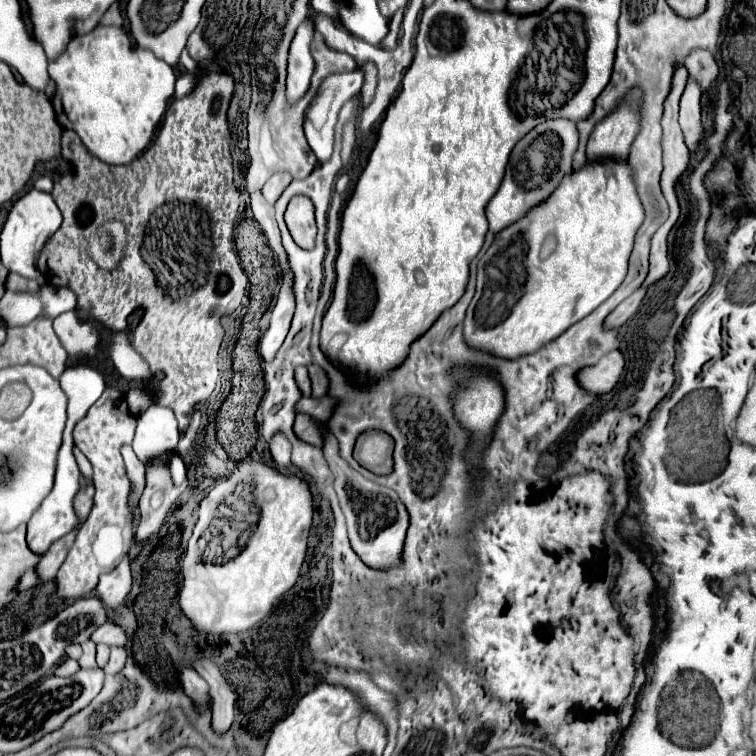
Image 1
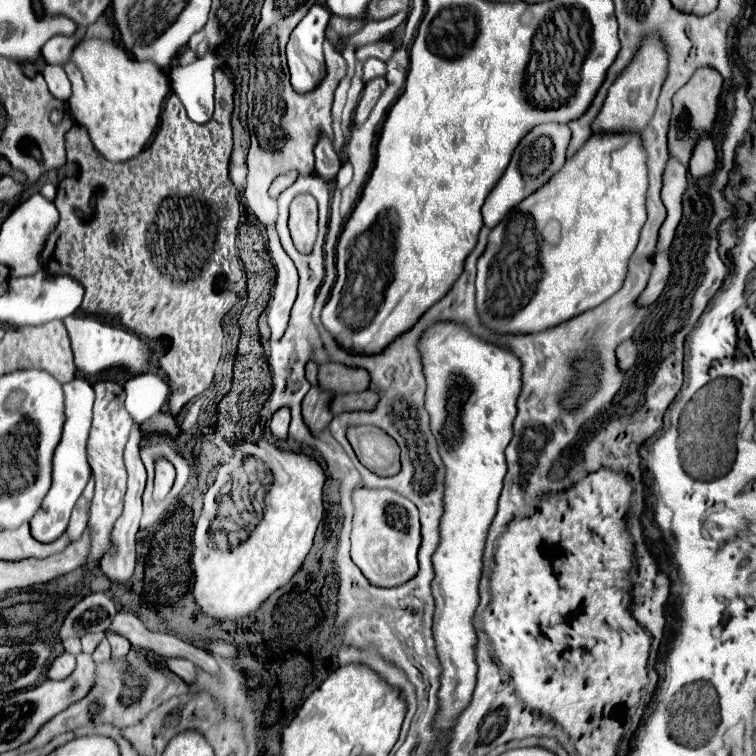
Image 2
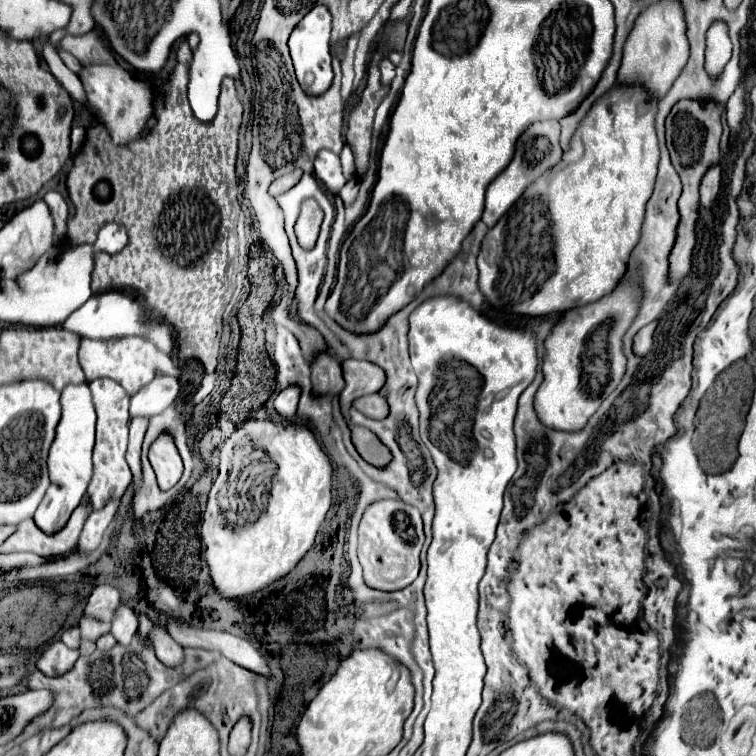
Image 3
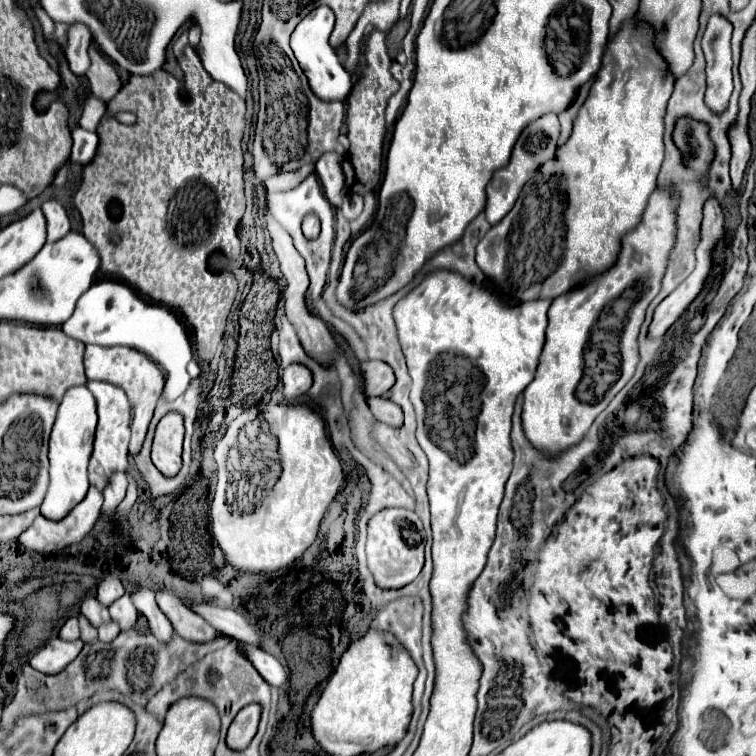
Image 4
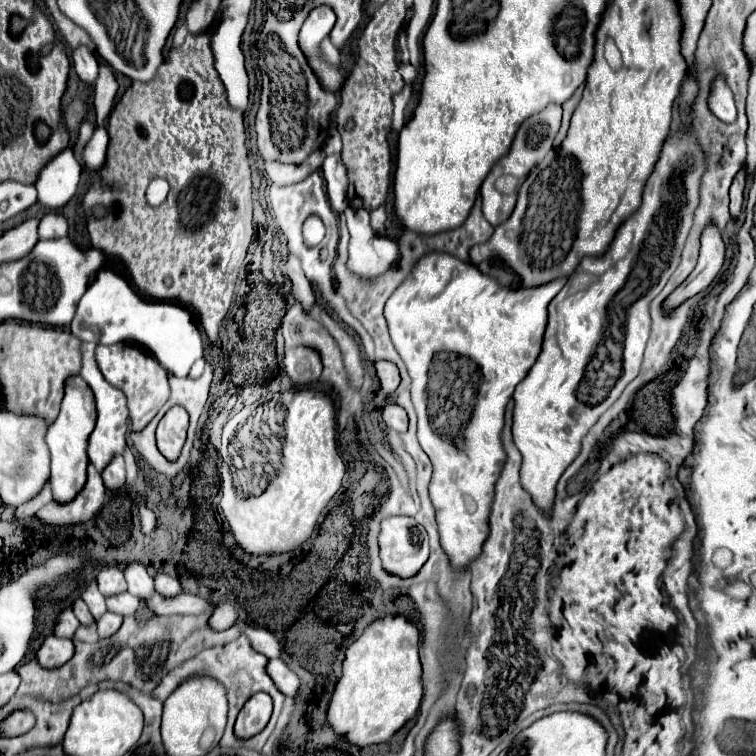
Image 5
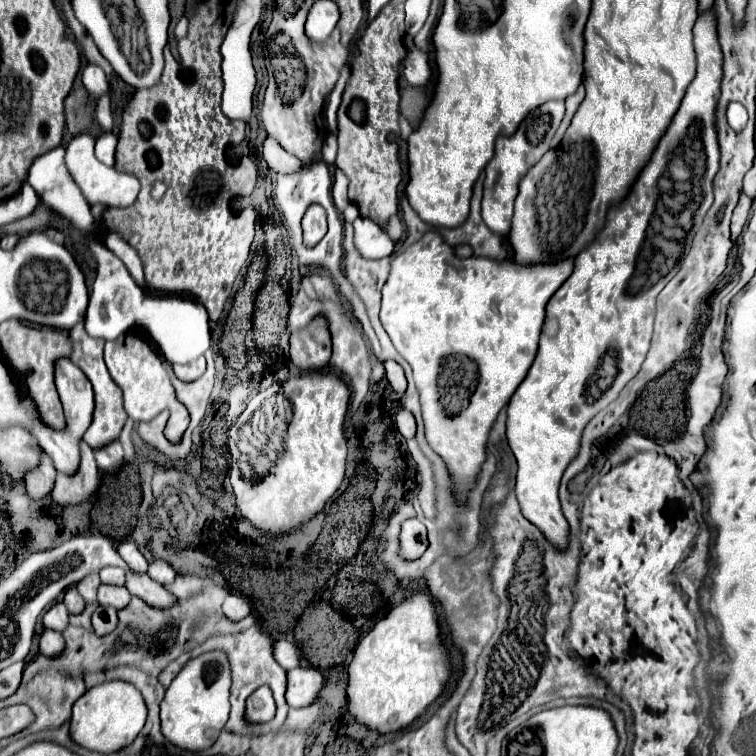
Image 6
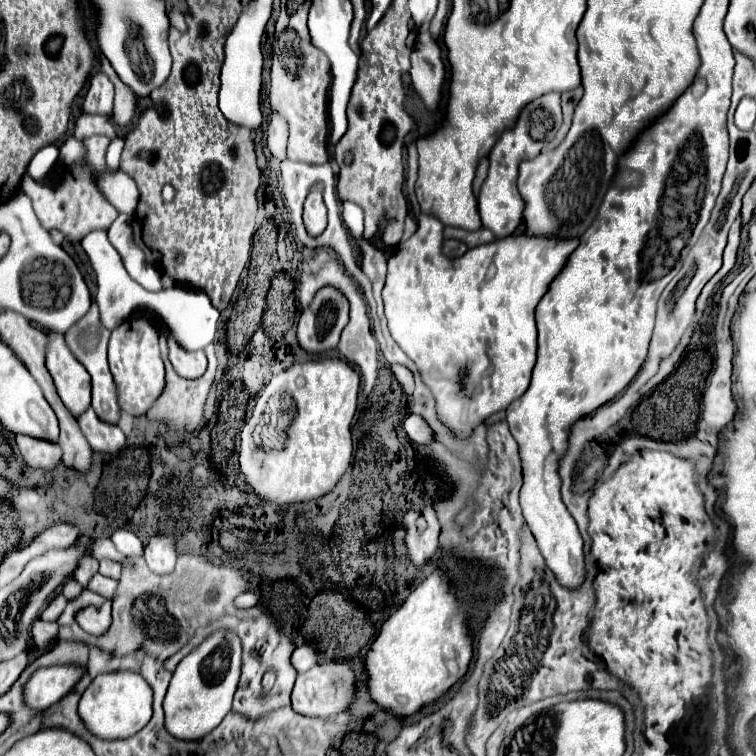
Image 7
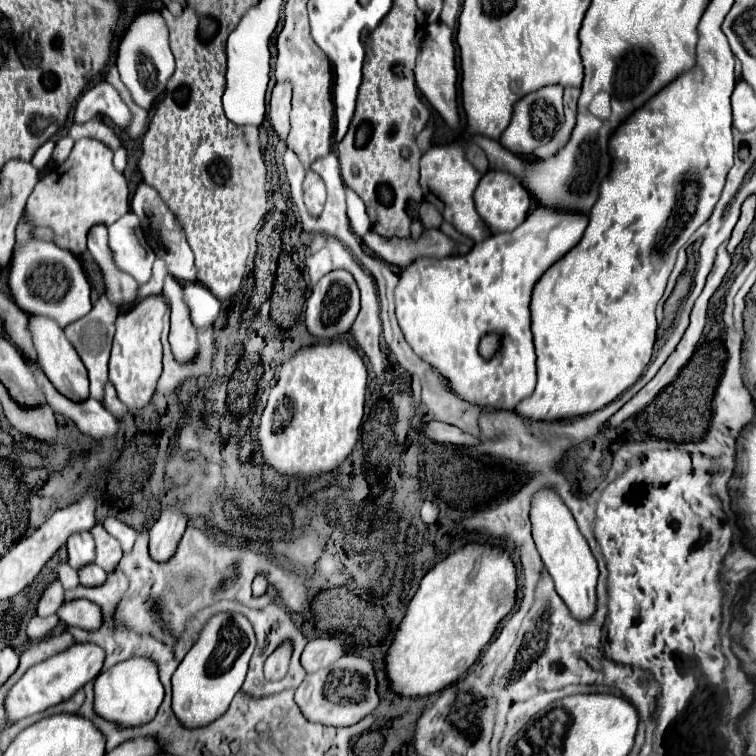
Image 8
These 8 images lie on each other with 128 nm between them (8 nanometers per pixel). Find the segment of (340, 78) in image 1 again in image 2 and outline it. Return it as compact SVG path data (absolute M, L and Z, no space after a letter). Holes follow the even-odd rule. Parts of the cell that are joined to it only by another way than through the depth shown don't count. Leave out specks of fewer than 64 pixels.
M368 58L364 62L364 82L378 78L378 76L386 76L386 64L378 58ZM326 136L320 138L318 146L314 148L314 154L316 154L316 174L328 182L334 182L340 170L340 158L334 152L334 146Z

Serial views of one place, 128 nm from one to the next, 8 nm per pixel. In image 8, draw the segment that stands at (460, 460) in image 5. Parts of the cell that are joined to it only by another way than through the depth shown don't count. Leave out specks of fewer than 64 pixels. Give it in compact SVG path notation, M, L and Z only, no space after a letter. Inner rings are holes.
M422 202L420 220L422 220L424 228L434 228L434 226L438 226L438 222L442 222L442 214L430 202ZM538 204L528 216L526 220L514 230L514 232L506 232L506 234L492 234L488 240L484 242L478 242L474 244L474 248L466 254L466 256L450 256L450 258L418 258L414 260L410 266L402 268L400 272L400 284L396 286L396 316L398 316L398 324L406 336L406 342L412 346L412 350L422 358L426 360L430 366L434 366L448 382L448 386L466 402L470 404L478 404L478 406L486 406L486 408L510 408L514 410L524 398L528 398L532 392L534 392L534 386L536 386L536 354L534 354L534 344L532 344L532 332L530 332L530 300L532 300L532 288L536 284L536 280L546 272L546 268L550 268L558 258L562 258L570 248L574 248L584 230L588 226L588 214L582 214L582 212L568 212L564 208L550 208L550 206L542 206ZM490 332L496 332L500 334L502 338L502 344L500 344L500 350L490 358L490 360L484 360L478 352L478 344L480 344L480 338L484 334L490 334Z

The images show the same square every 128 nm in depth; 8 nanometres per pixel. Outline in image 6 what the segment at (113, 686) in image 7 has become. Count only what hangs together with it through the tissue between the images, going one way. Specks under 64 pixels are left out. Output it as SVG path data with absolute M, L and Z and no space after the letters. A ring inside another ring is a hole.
M108 680L92 686L90 690L84 692L84 696L76 700L72 708L70 734L80 746L108 754L122 750L126 744L132 744L138 732L142 730L146 716L148 716L148 708L138 688L134 688L130 682L124 680Z

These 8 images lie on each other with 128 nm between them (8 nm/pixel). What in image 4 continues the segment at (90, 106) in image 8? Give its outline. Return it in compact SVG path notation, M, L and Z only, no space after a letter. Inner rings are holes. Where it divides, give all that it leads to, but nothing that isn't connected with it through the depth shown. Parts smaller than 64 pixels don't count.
M72 24L70 26L66 58L68 58L70 70L76 76L84 76L86 68L90 68L90 58L88 58L90 42L92 42L92 34L84 24Z

